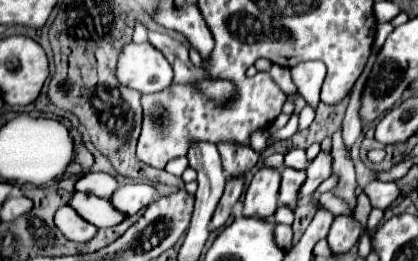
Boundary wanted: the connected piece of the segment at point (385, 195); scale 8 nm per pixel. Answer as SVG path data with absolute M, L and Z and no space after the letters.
M369 182L363 192L369 196L371 206L379 208L379 210L387 210L391 206L391 202L395 202L401 192L397 188L397 184L383 184L383 182Z

